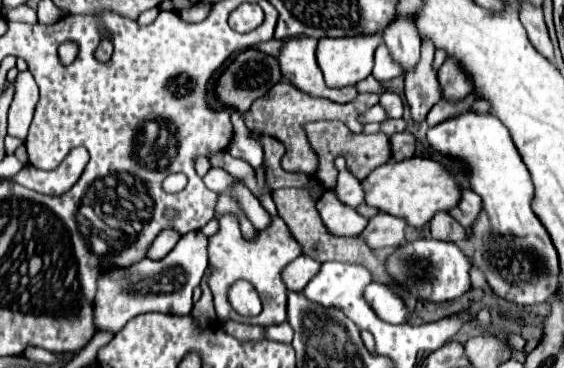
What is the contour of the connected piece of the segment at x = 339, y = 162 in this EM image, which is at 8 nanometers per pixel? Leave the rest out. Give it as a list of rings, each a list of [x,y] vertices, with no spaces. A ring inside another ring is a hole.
[[[338,157],[335,160],[335,166],[338,169],[336,194],[340,196],[340,200],[344,200],[344,204],[348,204],[348,206],[352,206],[352,208],[364,204],[362,180],[358,180],[352,172],[348,172],[344,157]]]

